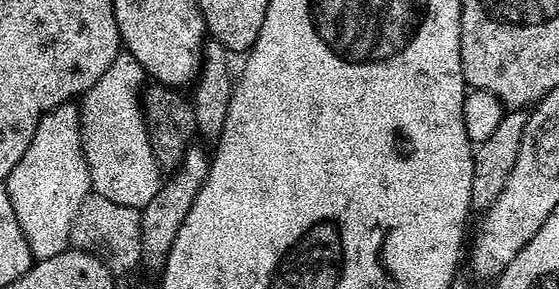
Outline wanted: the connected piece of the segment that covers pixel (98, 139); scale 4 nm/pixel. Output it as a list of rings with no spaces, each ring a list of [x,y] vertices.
[[[130,54],[114,57],[110,69],[84,92],[79,100],[80,132],[92,191],[118,205],[143,209],[158,193],[162,172],[150,149],[150,137],[144,124],[142,88],[146,76],[142,65]]]

